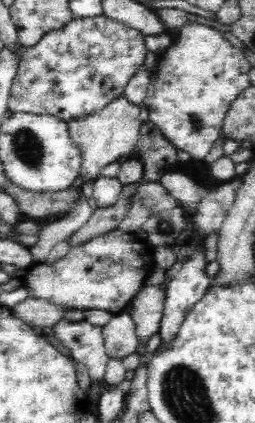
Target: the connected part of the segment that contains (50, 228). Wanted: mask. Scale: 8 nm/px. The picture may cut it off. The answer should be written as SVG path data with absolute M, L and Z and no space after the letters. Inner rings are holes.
M80 191L80 198L78 198L76 206L70 210L69 214L59 218L56 222L52 222L52 224L48 224L40 233L39 242L32 248L34 264L45 263L50 250L58 242L67 240L72 234L78 232L92 217L92 214L92 207L89 206L87 198Z

